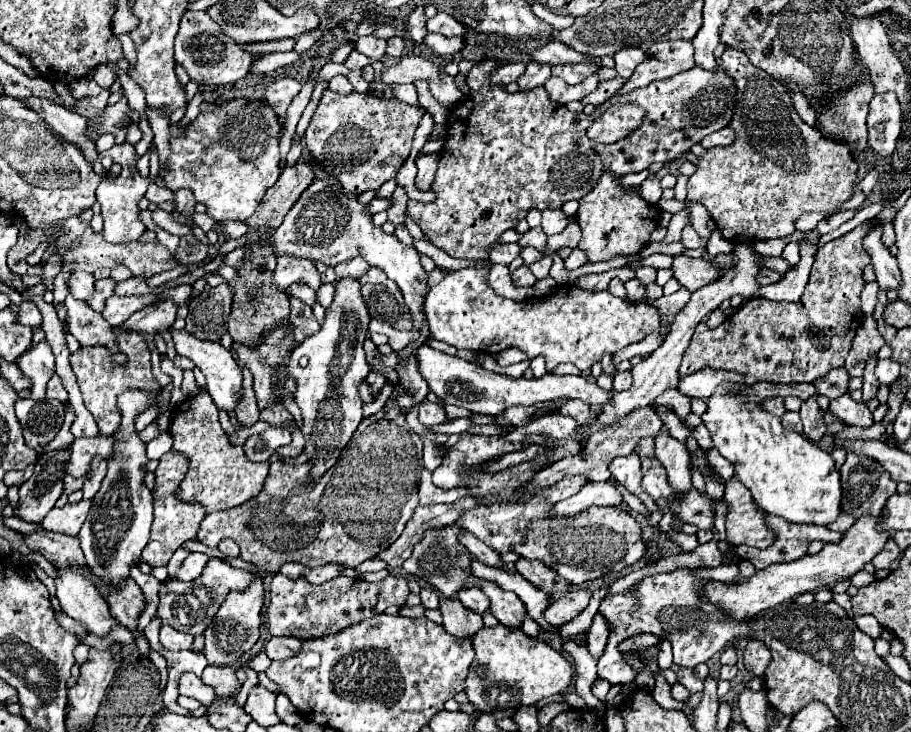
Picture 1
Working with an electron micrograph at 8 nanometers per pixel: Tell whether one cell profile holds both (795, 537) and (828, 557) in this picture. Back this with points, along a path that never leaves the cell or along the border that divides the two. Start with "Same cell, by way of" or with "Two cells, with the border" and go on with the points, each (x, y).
Two cells, with the border (758, 571), (768, 568), (771, 564), (792, 562), (793, 560), (798, 560), (799, 558), (801, 558), (801, 556), (804, 556), (808, 553)

